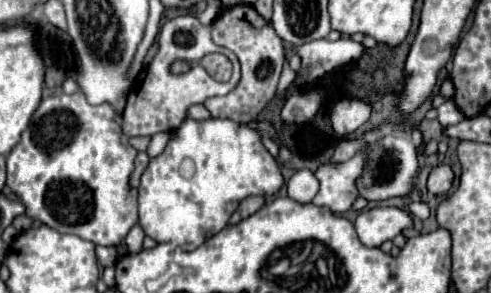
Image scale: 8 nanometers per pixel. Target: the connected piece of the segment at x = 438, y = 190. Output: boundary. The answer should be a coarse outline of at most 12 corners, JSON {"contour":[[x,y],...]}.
{"contour":[[438,165],[428,175],[428,193],[442,195],[452,187],[454,173]]}

